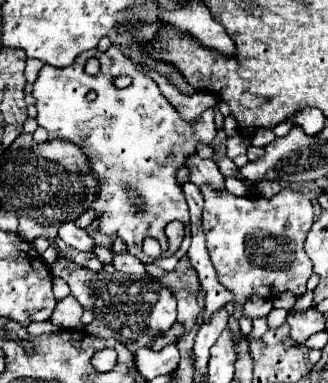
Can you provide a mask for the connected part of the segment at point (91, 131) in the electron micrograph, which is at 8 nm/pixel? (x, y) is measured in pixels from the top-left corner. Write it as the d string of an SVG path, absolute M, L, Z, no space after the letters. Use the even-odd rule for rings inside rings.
M111 47L109 51L99 51L99 49L91 49L81 53L81 57L77 57L77 61L69 67L53 67L53 65L43 65L43 69L39 71L39 77L33 85L33 97L35 97L35 105L37 105L37 123L39 127L47 129L49 139L63 139L63 141L73 141L75 145L81 145L81 151L85 153L85 157L89 157L89 169L93 169L93 173L97 173L97 181L101 181L101 193L97 193L97 201L93 201L91 209L97 213L97 225L99 225L99 233L113 239L119 237L125 241L127 251L131 255L135 255L137 259L141 259L143 263L155 263L165 271L175 271L179 259L187 253L189 249L189 211L187 211L187 201L181 189L181 183L177 181L177 171L181 167L185 167L185 161L189 155L195 155L195 149L199 143L203 145L211 145L211 141L215 139L215 121L213 121L213 109L207 109L201 113L201 117L197 117L195 121L185 121L179 111L161 95L157 83L145 75L141 75L141 71L137 71L131 63L131 59L127 59L117 47ZM89 57L97 57L101 61L101 71L97 75L87 75L83 71L85 61ZM129 75L133 77L133 83L125 89L119 89L113 85L115 77L123 77ZM89 89L97 91L97 99L89 101L85 95ZM171 221L181 221L185 225L185 237L181 247L171 255L171 257L163 257L163 259L153 259L147 257L141 251L141 245L145 241L145 237L155 237L161 243L161 249L167 251L169 249L169 239L165 235L165 225Z

